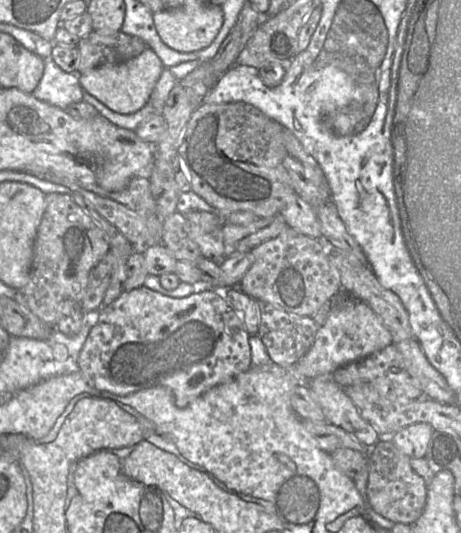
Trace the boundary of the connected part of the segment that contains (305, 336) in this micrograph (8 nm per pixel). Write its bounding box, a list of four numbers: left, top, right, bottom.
[257,303,319,366]

